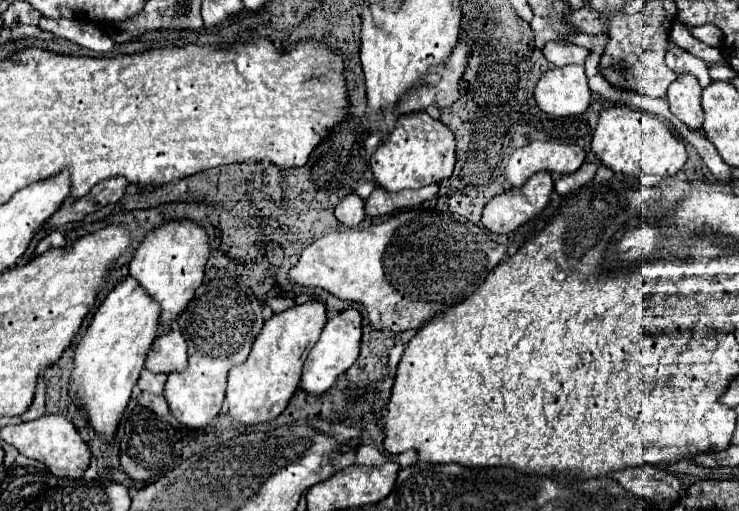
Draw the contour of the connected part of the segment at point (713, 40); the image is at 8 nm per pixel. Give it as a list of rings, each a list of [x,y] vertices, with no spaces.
[[[706,24],[689,29],[693,37],[710,46],[719,46],[723,41],[722,31],[713,24]]]

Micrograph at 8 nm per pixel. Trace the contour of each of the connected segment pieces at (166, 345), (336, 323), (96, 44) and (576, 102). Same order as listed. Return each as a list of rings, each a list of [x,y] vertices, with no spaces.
[[[181,331],[163,333],[163,337],[157,337],[151,345],[151,351],[147,353],[147,369],[153,373],[173,373],[183,371],[187,367],[187,343],[181,335]]]
[[[347,309],[339,313],[337,317],[329,319],[321,331],[319,341],[309,351],[309,357],[305,359],[305,367],[301,375],[301,389],[307,395],[323,395],[327,389],[331,389],[337,377],[345,373],[359,357],[359,343],[361,343],[361,313],[357,309]]]
[[[43,17],[39,21],[39,27],[43,31],[51,31],[57,37],[75,41],[77,45],[93,49],[93,51],[107,53],[107,51],[113,51],[113,47],[115,47],[115,41],[111,41],[109,35],[95,23],[83,23],[83,21],[71,21],[71,19],[51,21],[51,19]]]
[[[581,65],[549,69],[537,83],[535,101],[541,111],[557,117],[577,117],[589,109],[591,89]]]

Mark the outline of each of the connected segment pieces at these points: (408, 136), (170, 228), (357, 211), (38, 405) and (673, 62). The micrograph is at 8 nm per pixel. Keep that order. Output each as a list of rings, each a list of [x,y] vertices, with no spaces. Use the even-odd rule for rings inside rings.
[[[425,111],[405,113],[397,119],[397,125],[389,139],[379,145],[371,157],[371,169],[377,183],[387,191],[421,189],[431,183],[441,183],[451,177],[455,165],[455,139],[453,133],[437,119],[431,119]]]
[[[169,221],[147,233],[143,243],[139,245],[129,265],[129,273],[143,287],[143,291],[153,301],[159,303],[161,307],[159,331],[171,331],[169,323],[177,319],[189,305],[197,287],[203,281],[203,269],[207,259],[209,259],[207,233],[191,221]]]
[[[347,195],[337,207],[335,207],[335,217],[345,225],[345,227],[357,227],[365,219],[363,211],[363,201],[357,195]]]
[[[39,376],[33,403],[31,404],[31,407],[29,407],[29,409],[23,415],[20,416],[21,421],[27,422],[35,420],[44,415],[46,405],[45,393],[46,393],[45,380],[43,379],[42,376]]]
[[[668,36],[668,41],[669,47],[667,47],[666,50],[667,57],[665,57],[665,63],[667,63],[675,73],[679,73],[679,75],[683,75],[683,73],[695,75],[695,77],[699,79],[701,87],[707,87],[707,85],[711,83],[711,77],[709,77],[709,73],[707,73],[707,65],[705,65],[699,57],[695,57],[695,55],[691,55],[688,52],[682,50],[673,51],[673,49],[677,49],[677,47],[674,47],[675,45],[670,36]]]

